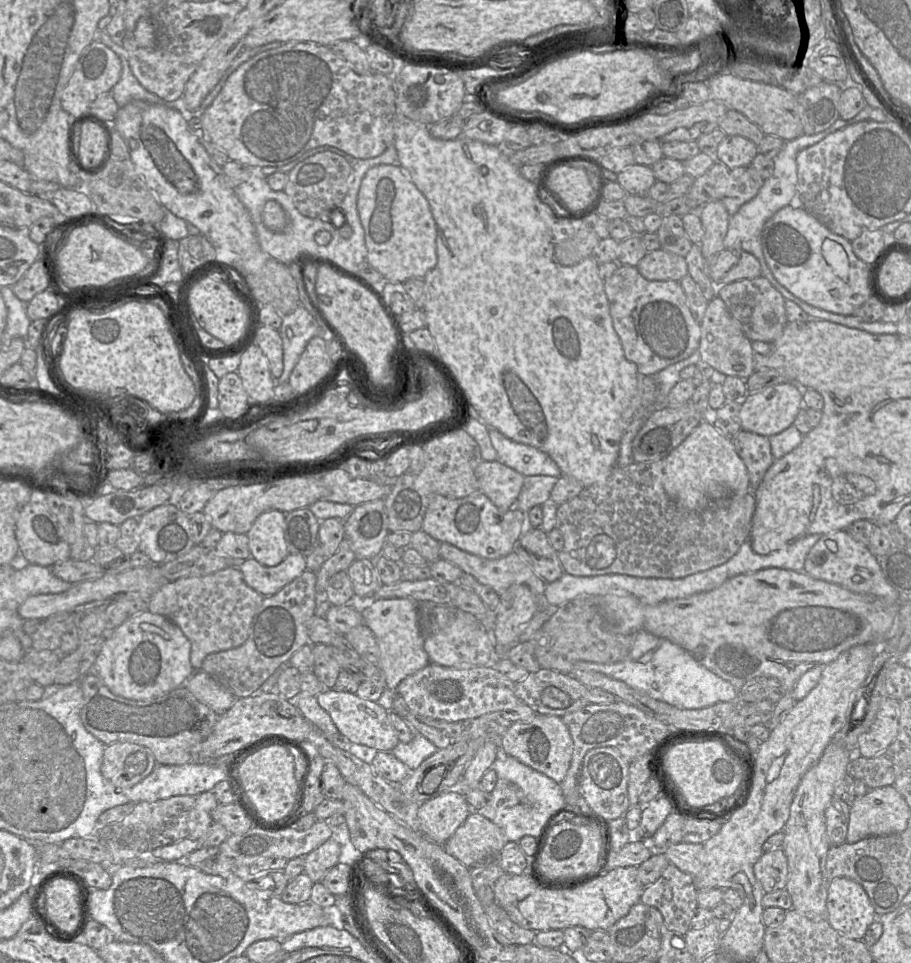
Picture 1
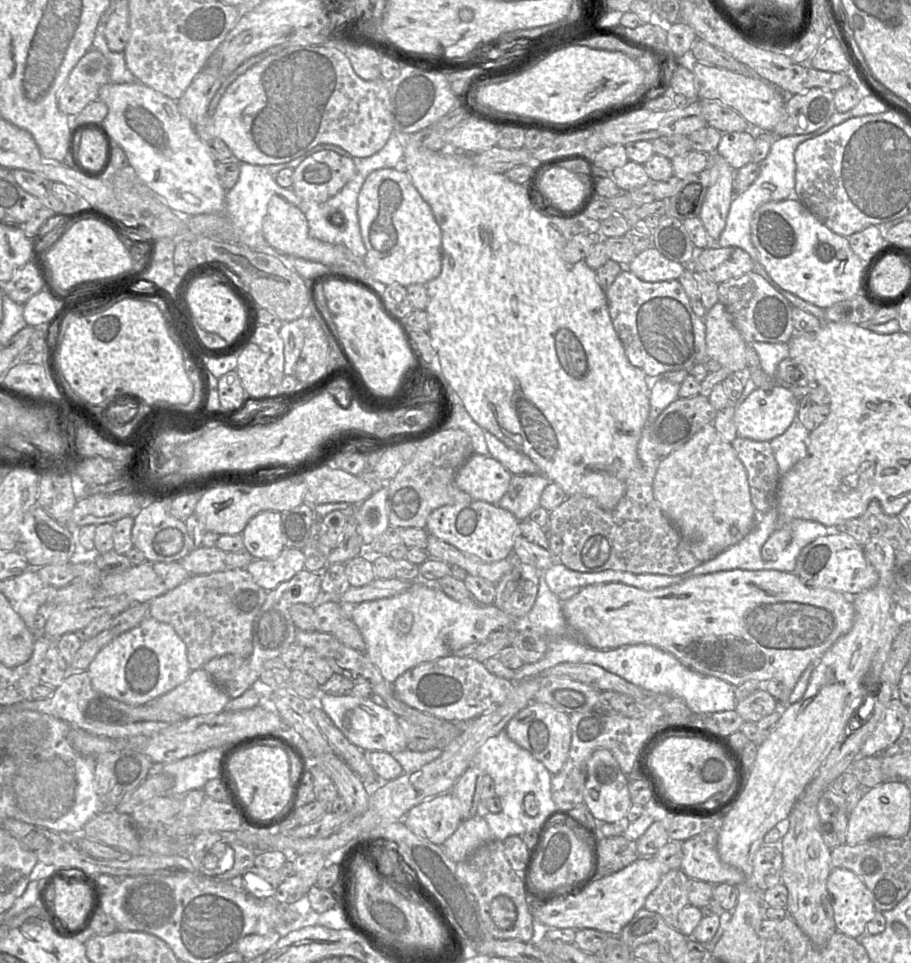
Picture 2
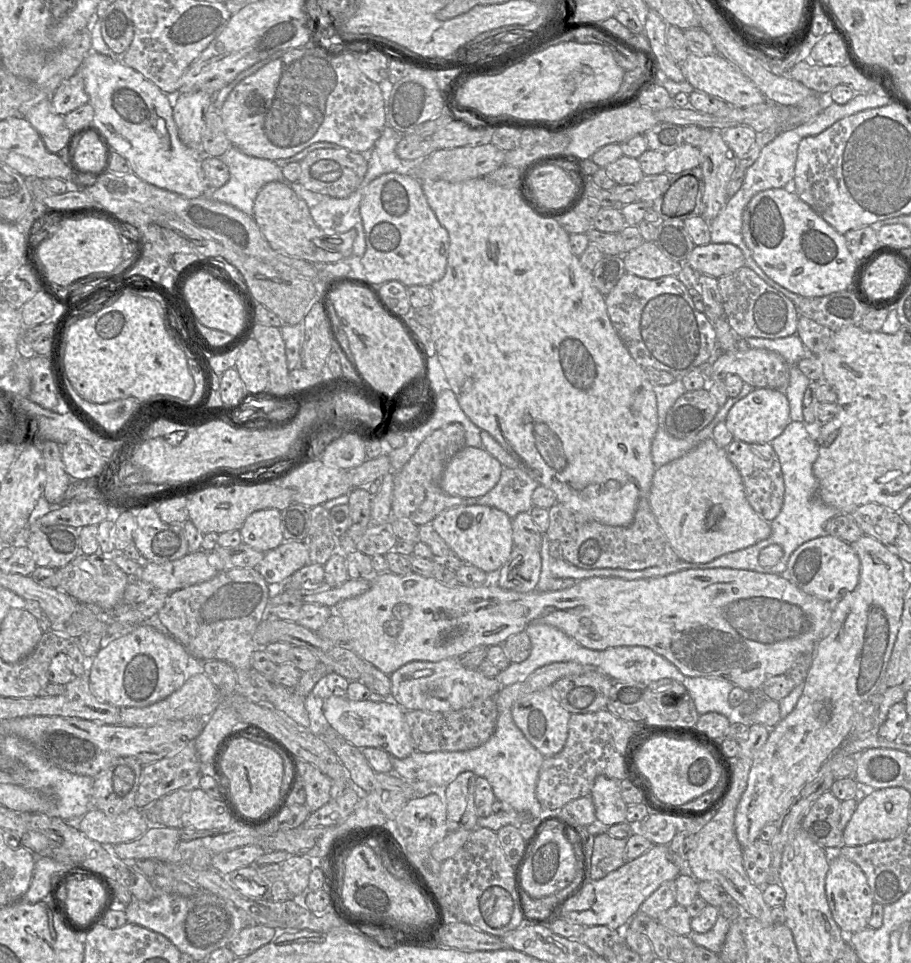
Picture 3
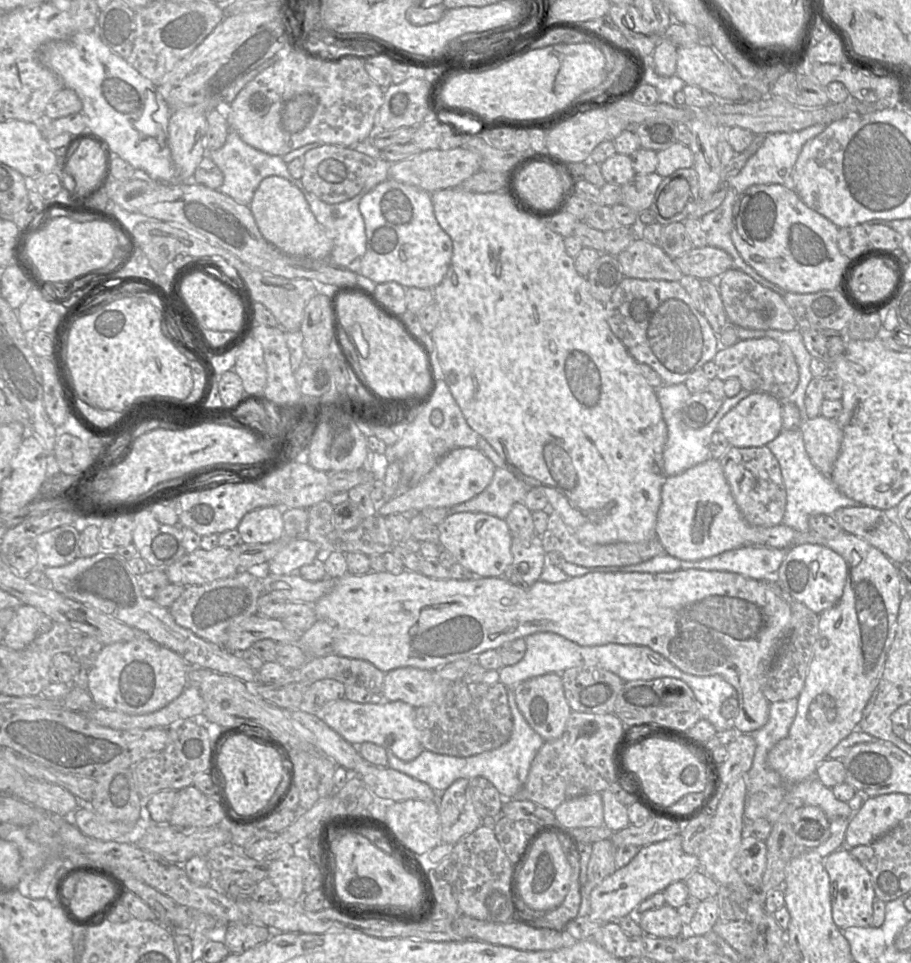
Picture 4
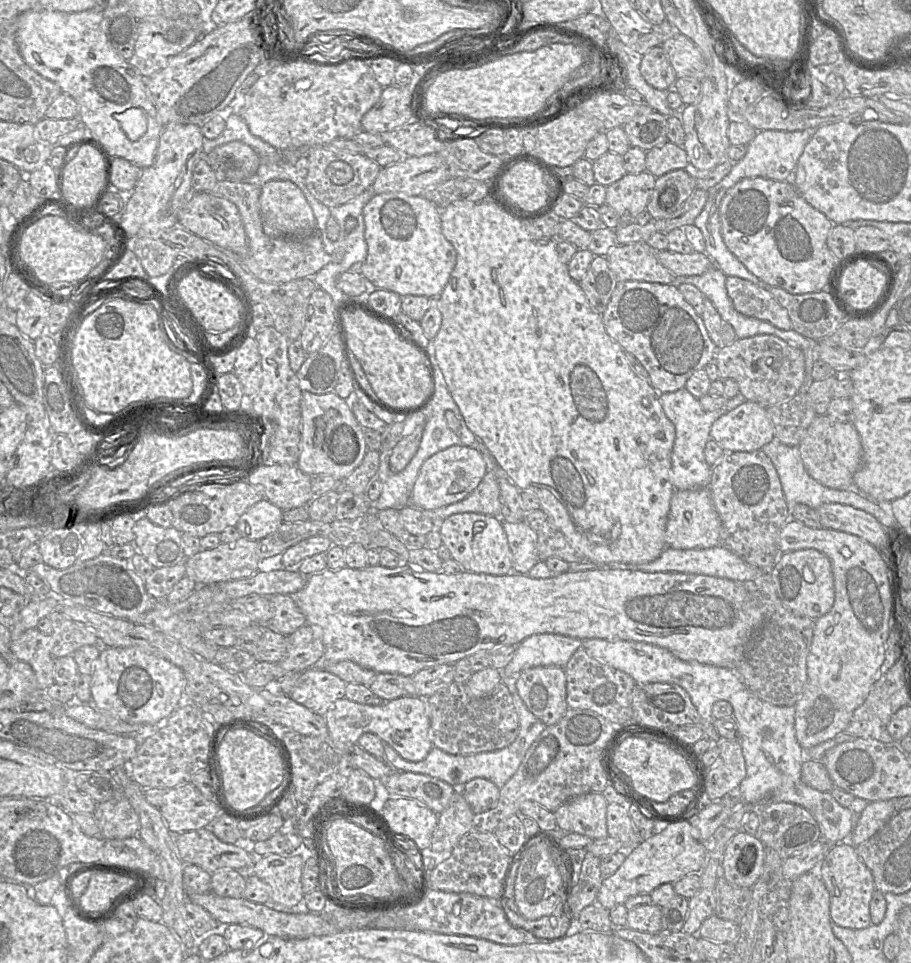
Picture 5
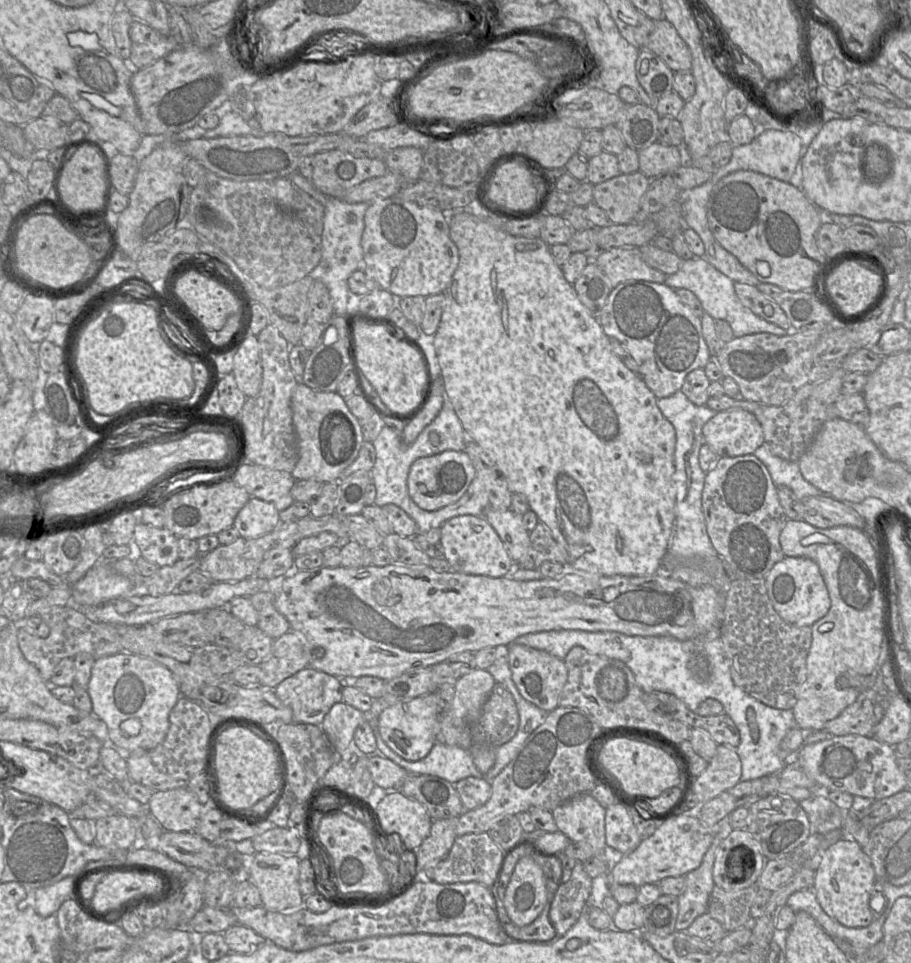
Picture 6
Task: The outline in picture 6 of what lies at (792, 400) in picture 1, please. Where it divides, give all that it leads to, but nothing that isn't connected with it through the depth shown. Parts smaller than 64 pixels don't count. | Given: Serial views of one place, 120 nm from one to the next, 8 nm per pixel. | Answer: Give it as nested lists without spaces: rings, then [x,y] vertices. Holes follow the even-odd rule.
[[[742,408],[717,412],[704,424],[702,434],[705,443],[719,457],[753,454],[765,442],[760,422]]]

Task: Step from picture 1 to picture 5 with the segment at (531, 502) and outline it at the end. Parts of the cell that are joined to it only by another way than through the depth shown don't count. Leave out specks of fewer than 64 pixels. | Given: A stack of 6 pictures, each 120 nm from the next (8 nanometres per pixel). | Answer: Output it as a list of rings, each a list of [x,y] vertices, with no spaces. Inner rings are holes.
[[[488,470],[477,488],[466,498],[435,510],[423,510],[423,513],[434,523],[440,523],[453,514],[465,512],[500,517],[499,495],[496,472]]]

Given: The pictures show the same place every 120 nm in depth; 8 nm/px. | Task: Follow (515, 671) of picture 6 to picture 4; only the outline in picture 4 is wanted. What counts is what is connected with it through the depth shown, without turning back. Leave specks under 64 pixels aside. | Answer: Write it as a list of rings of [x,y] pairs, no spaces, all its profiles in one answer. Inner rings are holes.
[[[548,673],[530,678],[517,684],[514,692],[519,711],[544,741],[556,740],[563,734],[572,709],[564,695],[561,673]]]

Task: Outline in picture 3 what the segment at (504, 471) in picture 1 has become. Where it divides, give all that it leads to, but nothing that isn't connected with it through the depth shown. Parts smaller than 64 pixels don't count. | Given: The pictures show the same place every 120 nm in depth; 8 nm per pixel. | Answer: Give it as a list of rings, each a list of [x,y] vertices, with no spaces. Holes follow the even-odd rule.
[[[465,446],[448,462],[441,488],[452,496],[479,498],[496,486],[503,468],[484,448]]]

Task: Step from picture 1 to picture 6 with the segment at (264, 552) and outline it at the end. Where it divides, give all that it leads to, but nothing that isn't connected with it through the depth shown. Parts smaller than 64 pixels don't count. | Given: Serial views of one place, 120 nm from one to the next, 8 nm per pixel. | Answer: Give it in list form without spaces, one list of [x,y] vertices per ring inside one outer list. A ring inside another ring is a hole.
[[[251,497],[235,518],[233,527],[245,539],[262,537],[280,524],[280,511],[274,504]]]

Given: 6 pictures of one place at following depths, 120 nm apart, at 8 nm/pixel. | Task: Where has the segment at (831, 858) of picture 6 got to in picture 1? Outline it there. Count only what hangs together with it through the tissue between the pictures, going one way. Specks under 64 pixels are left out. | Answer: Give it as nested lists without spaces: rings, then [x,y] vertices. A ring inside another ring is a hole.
[[[845,877],[827,883],[827,920],[841,935],[863,940],[876,912],[863,887]]]

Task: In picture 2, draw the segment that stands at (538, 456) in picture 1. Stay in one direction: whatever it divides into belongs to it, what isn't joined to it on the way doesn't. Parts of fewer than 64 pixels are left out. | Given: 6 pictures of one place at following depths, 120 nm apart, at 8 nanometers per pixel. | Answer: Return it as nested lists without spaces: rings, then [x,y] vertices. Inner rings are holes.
[[[484,430],[490,455],[497,459],[512,475],[541,474],[541,470],[530,457],[507,446],[491,432]]]

